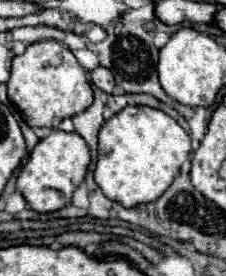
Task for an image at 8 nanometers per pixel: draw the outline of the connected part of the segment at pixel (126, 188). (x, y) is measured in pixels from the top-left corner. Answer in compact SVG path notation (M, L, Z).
M126 106L100 128L94 180L110 200L132 208L158 200L178 172L189 175L192 154L190 136L166 112L150 106Z

